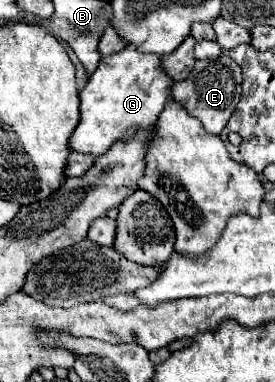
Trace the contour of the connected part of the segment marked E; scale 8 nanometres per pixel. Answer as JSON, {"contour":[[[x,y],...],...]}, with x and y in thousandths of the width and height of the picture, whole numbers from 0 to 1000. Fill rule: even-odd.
{"contour":[[[825,136],[789,152],[716,157],[709,183],[687,194],[687,204],[629,220],[629,262],[665,272],[665,283],[680,283],[695,304],[724,309],[745,346],[767,351],[804,351],[855,277],[869,272],[869,257],[876,257],[876,178],[862,178],[862,168],[825,147]]]}

